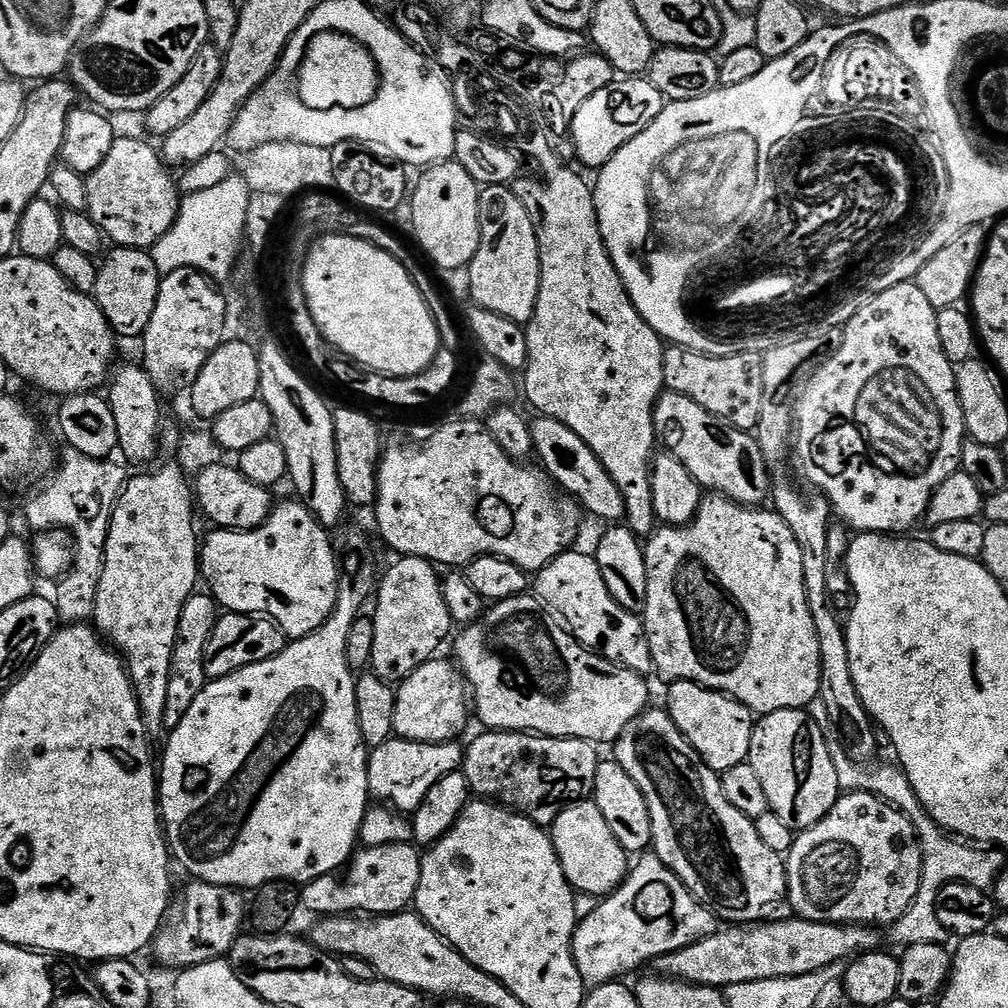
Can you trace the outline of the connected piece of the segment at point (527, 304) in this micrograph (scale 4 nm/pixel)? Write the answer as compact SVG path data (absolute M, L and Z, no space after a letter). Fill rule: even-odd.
M506 184L487 185L480 193L480 241L466 269L471 303L524 326L532 319L540 289L540 251L526 206Z

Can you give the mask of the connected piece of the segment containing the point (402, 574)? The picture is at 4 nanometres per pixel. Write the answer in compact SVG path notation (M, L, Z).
M400 556L396 558L396 561L389 566L388 569L383 569L382 575L378 580L378 587L374 592L374 604L376 600L376 613L370 616L372 625L374 626L374 650L372 651L372 662L370 665L371 671L375 673L375 676L385 682L399 682L405 680L410 673L414 670L418 670L418 666L422 666L426 661L433 659L437 655L436 652L440 648L440 643L447 638L448 635L451 637L453 635L452 628L454 629L454 621L450 610L446 610L446 598L444 597L444 585L442 583L442 576L439 572L437 565L433 564L430 560L423 560L417 556Z

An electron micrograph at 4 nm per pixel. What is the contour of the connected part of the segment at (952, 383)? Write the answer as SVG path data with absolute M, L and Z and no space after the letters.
M915 282L891 286L888 290L882 290L881 293L867 297L847 317L840 332L840 342L832 351L831 356L805 379L809 380L805 382L801 392L799 389L795 397L794 439L790 445L791 467L797 477L800 475L809 484L807 485L809 489L815 490L819 495L828 499L835 519L853 533L854 531L904 532L907 528L914 527L920 519L922 521L925 519L928 509L932 506L932 495L936 493L936 488L942 486L942 482L946 482L950 474L961 471L960 455L966 439L964 415L956 393L956 369L950 362L950 358L946 358L945 352L942 351L942 341L938 339L937 311L937 308L930 306L926 294L918 290Z

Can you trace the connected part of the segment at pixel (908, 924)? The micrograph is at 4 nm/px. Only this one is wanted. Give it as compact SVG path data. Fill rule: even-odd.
M817 699L809 704L807 713L822 730L822 738L826 738L826 750L830 750L830 759L834 762L834 770L838 770L838 782L845 793L849 792L870 792L874 796L887 800L893 808L909 820L914 826L916 837L920 839L920 853L924 855L922 862L922 878L918 886L918 894L912 905L902 914L902 918L891 925L892 940L901 946L909 946L920 943L936 943L943 945L946 940L946 933L942 922L938 922L938 914L934 910L934 902L947 884L969 884L975 888L991 889L1000 873L1005 871L1005 853L993 850L988 846L973 846L968 842L961 842L953 838L944 829L939 828L930 818L930 814L918 802L918 794L910 786L907 774L904 769L892 764L873 763L871 766L855 764L848 757L848 751L844 749L840 733L833 728L830 718L826 714L826 706Z

